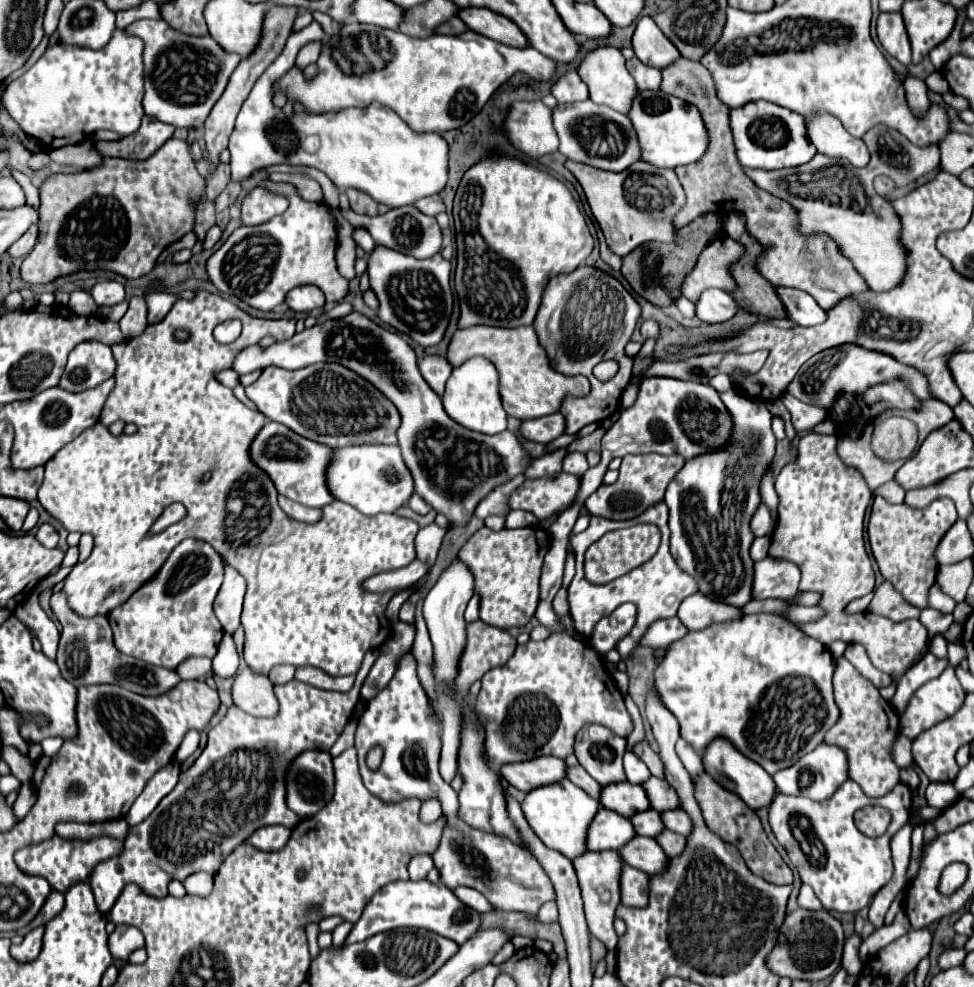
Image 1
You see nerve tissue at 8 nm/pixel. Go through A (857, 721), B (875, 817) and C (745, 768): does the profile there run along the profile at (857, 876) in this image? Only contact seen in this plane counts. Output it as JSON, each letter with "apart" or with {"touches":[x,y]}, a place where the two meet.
{"A":{"touches":[869,795]},"B":{"touches":[864,833]},"C":{"touches":[772,799]}}

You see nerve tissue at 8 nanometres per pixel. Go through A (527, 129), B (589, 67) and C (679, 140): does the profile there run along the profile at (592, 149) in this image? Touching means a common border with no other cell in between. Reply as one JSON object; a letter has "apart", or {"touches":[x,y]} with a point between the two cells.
{"A":{"touches":[555,130]},"B":{"touches":[595,101]},"C":{"touches":[636,135]}}

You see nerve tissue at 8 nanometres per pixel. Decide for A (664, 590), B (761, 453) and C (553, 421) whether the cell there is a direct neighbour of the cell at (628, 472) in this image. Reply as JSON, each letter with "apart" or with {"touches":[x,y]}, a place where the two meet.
{"A":{"touches":[627,518]},"B":{"touches":[672,479]},"C":"apart"}

